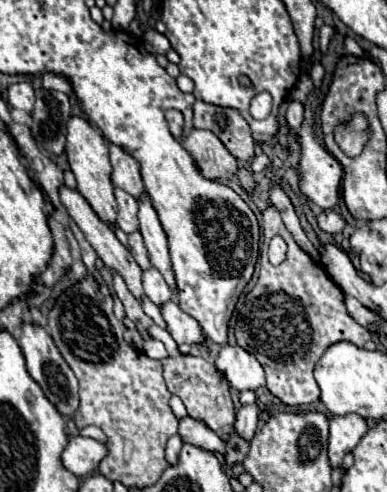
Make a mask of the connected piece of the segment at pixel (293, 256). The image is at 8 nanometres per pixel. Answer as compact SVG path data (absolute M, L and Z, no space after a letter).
M269 206L263 210L265 244L277 234L287 242L287 258L279 266L273 266L263 248L259 260L259 280L239 308L235 338L237 346L255 356L263 366L267 388L275 398L279 398L285 406L313 404L319 400L319 386L313 378L313 366L321 354L341 340L363 348L363 344L371 338L371 332L347 314L341 288L327 276L325 268L321 268L295 244L281 220L281 214Z

